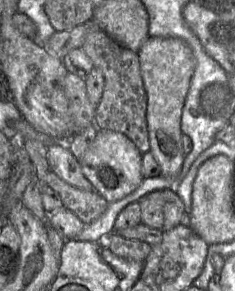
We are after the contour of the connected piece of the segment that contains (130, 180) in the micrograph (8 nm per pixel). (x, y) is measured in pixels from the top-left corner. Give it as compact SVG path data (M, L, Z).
M99 130L78 160L82 173L92 184L94 190L108 203L119 201L135 191L142 181L142 154L136 145L123 133Z

